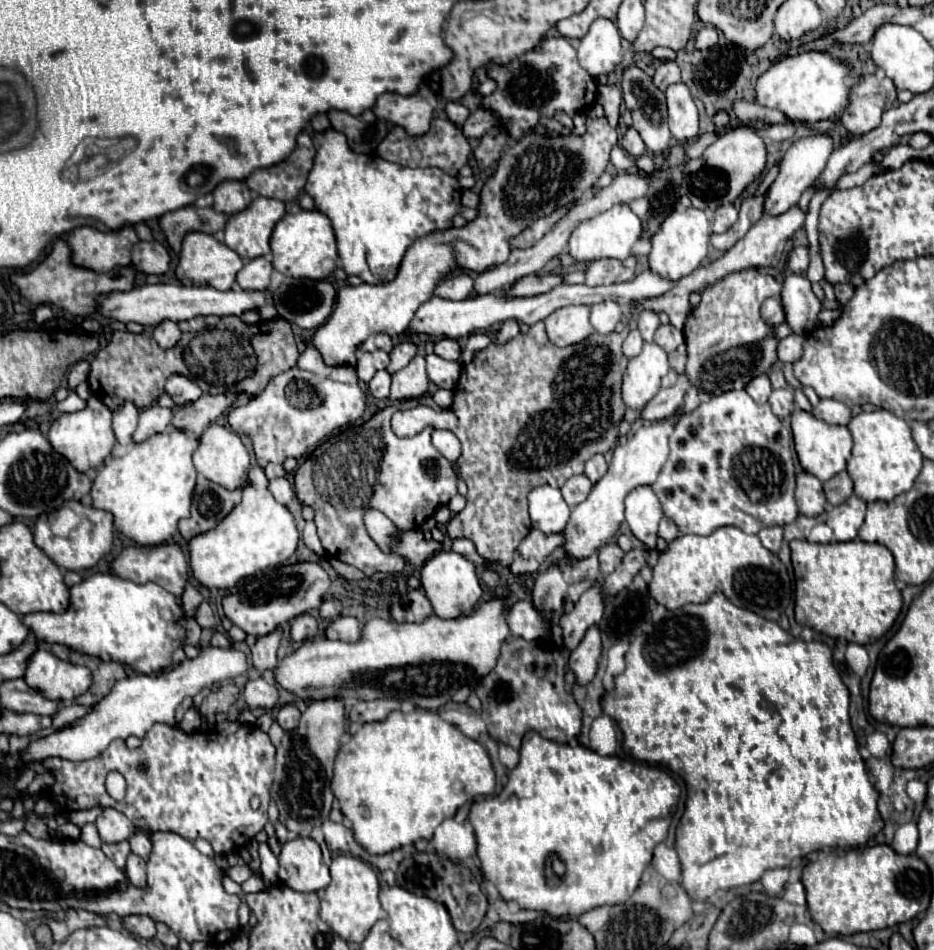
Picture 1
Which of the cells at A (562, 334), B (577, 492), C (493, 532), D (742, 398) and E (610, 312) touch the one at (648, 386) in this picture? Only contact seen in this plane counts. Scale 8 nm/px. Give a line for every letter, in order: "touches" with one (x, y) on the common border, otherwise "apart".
A: apart
B: apart
C: touches (621, 386)
D: apart
E: apart

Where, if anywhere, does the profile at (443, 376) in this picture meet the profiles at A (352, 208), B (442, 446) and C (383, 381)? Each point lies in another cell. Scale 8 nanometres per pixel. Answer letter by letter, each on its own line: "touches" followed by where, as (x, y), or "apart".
A: apart
B: apart
C: apart

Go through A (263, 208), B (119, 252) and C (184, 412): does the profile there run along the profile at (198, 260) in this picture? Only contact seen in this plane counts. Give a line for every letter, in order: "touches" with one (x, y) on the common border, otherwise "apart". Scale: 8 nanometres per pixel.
A: touches (233, 251)
B: apart
C: apart

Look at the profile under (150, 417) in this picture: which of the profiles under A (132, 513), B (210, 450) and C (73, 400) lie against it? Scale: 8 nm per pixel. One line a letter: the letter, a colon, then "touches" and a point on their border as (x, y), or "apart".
A: touches (151, 436)
B: apart
C: apart

